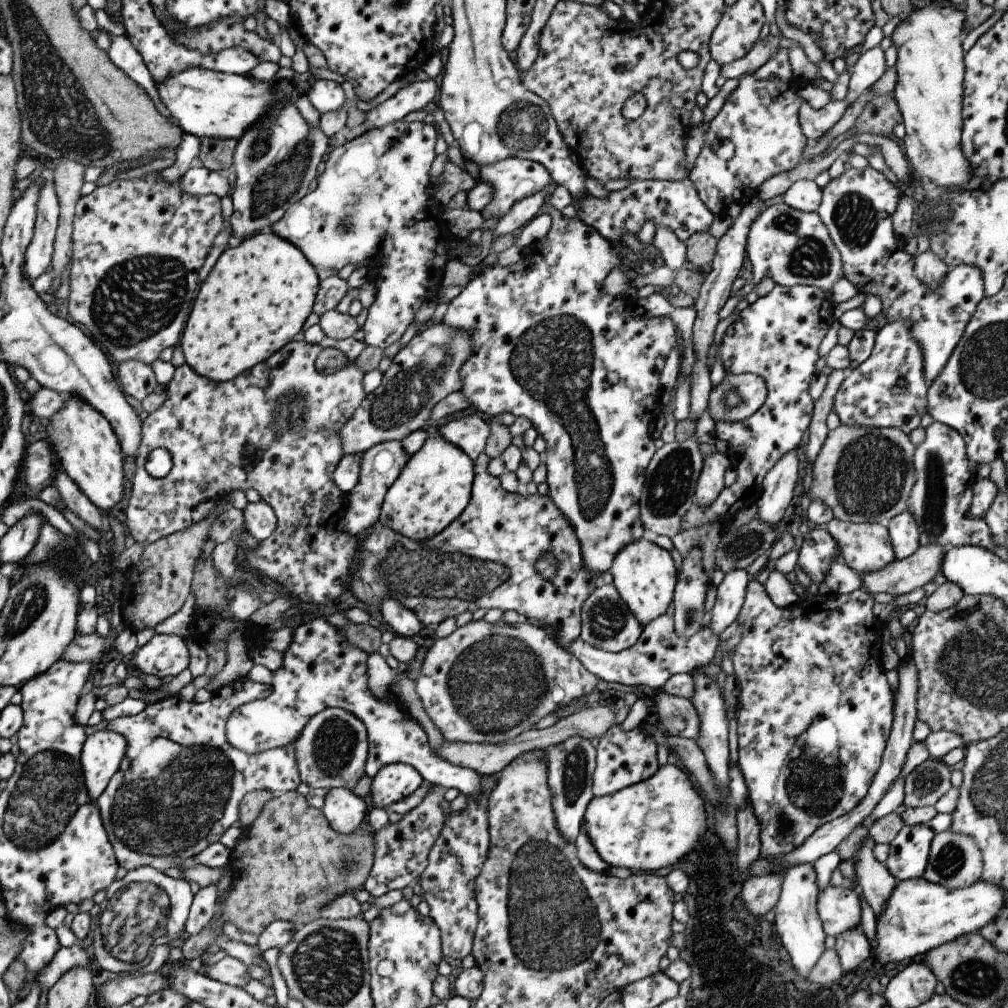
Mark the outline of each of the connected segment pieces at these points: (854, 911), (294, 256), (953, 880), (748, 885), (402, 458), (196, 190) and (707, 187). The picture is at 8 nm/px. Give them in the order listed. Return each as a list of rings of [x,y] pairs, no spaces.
[[[828,884],[818,894],[817,911],[823,924],[824,932],[830,936],[838,936],[860,925],[862,920],[862,903],[855,890],[843,884]]]
[[[271,230],[259,231],[232,243],[199,285],[178,344],[184,353],[185,363],[200,376],[214,382],[226,382],[250,370],[255,364],[264,362],[294,340],[294,336],[302,330],[306,318],[313,312],[319,284],[318,274],[304,253]]]
[[[948,829],[935,833],[931,842],[928,864],[921,878],[945,886],[950,890],[956,890],[972,886],[975,882],[980,881],[982,868],[982,852],[978,848],[976,840],[972,840],[972,836],[956,834],[956,832]]]
[[[783,874],[756,876],[746,880],[740,898],[746,905],[746,912],[764,917],[774,909],[782,892]]]
[[[400,440],[384,441],[374,445],[362,456],[360,464],[360,476],[358,485],[349,493],[349,502],[346,512],[341,516],[338,532],[348,532],[352,536],[362,538],[367,532],[379,523],[381,506],[384,502],[385,494],[396,478],[400,476],[402,468],[408,464],[411,455],[404,452],[404,446]]]
[[[199,164],[187,170],[179,180],[182,192],[186,192],[188,196],[214,194],[223,197],[232,190],[227,178],[222,177],[220,172],[208,170],[204,165]]]
[[[746,74],[740,78],[738,87],[728,95],[717,116],[707,124],[705,145],[689,172],[689,179],[710,212],[725,216],[732,202],[744,206],[752,196],[756,196],[759,186],[768,178],[782,171],[788,172],[803,160],[807,138],[798,122],[798,108],[804,101],[798,96],[798,89],[803,83],[791,75],[772,75],[766,80],[758,80],[756,76]]]

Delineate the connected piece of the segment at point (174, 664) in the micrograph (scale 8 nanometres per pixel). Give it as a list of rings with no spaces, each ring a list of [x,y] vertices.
[[[155,634],[147,644],[138,647],[128,658],[140,672],[156,674],[163,679],[166,676],[178,676],[188,668],[189,656],[186,638],[177,634]]]

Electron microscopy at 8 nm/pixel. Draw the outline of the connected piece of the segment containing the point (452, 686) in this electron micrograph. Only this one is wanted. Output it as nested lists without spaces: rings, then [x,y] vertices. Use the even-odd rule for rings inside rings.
[[[484,619],[478,621],[470,621],[462,627],[458,627],[452,634],[444,638],[437,638],[434,644],[421,661],[419,677],[415,680],[416,692],[420,696],[422,706],[426,710],[426,714],[430,716],[430,720],[434,722],[436,728],[442,732],[445,740],[450,742],[472,742],[480,744],[500,744],[502,742],[510,742],[516,736],[520,736],[522,732],[526,732],[531,728],[534,729],[534,724],[550,715],[550,712],[556,712],[560,706],[570,704],[572,700],[590,694],[598,686],[598,676],[590,674],[586,667],[578,660],[578,657],[564,650],[562,646],[556,644],[556,639],[551,637],[545,629],[538,624],[532,624],[528,620],[524,623],[506,623],[502,619],[495,623],[486,622]]]

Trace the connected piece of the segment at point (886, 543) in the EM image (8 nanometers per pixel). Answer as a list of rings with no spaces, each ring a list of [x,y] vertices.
[[[834,517],[826,524],[826,530],[838,542],[843,562],[846,562],[852,570],[860,572],[860,574],[882,570],[896,560],[888,529],[880,523],[851,523]]]

